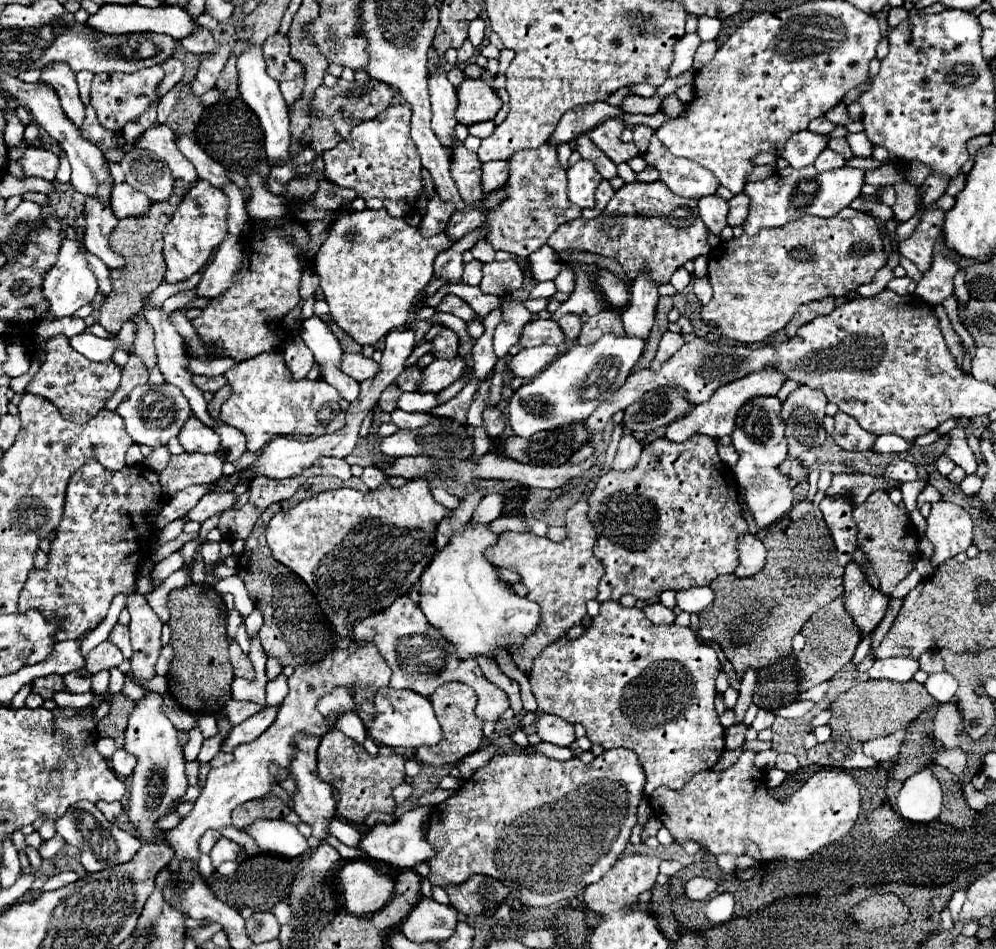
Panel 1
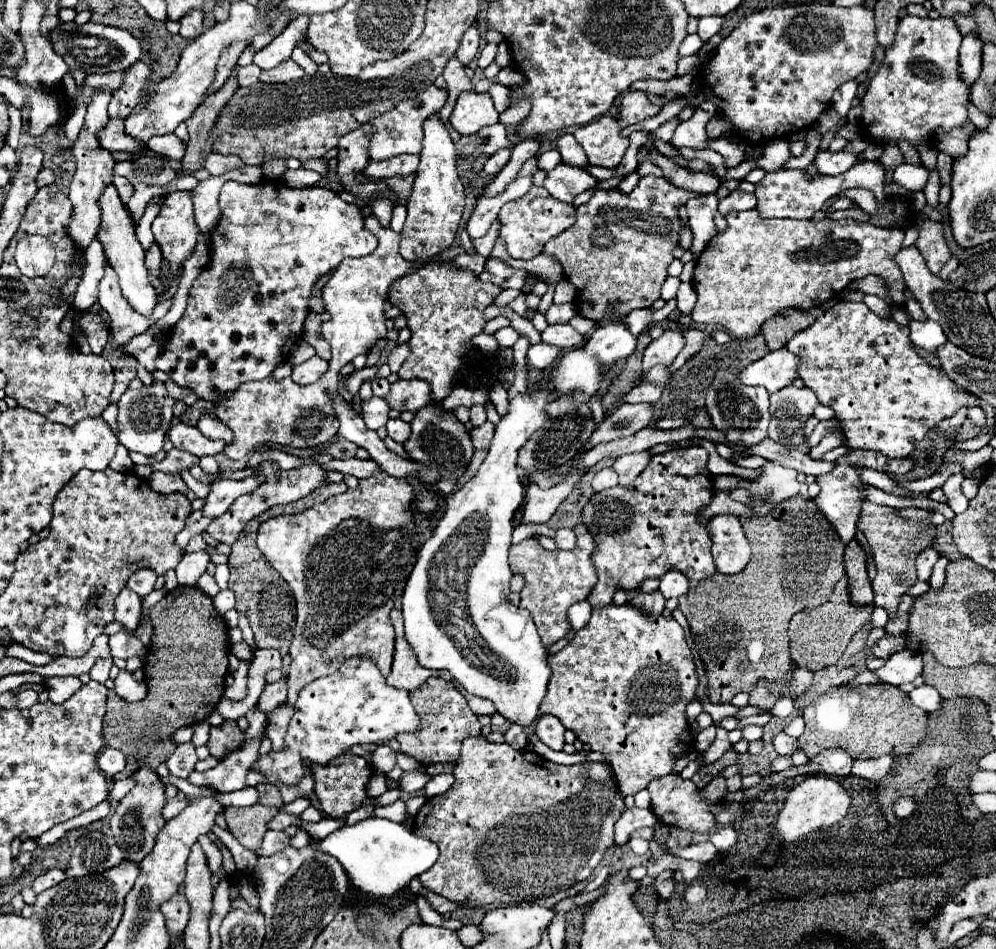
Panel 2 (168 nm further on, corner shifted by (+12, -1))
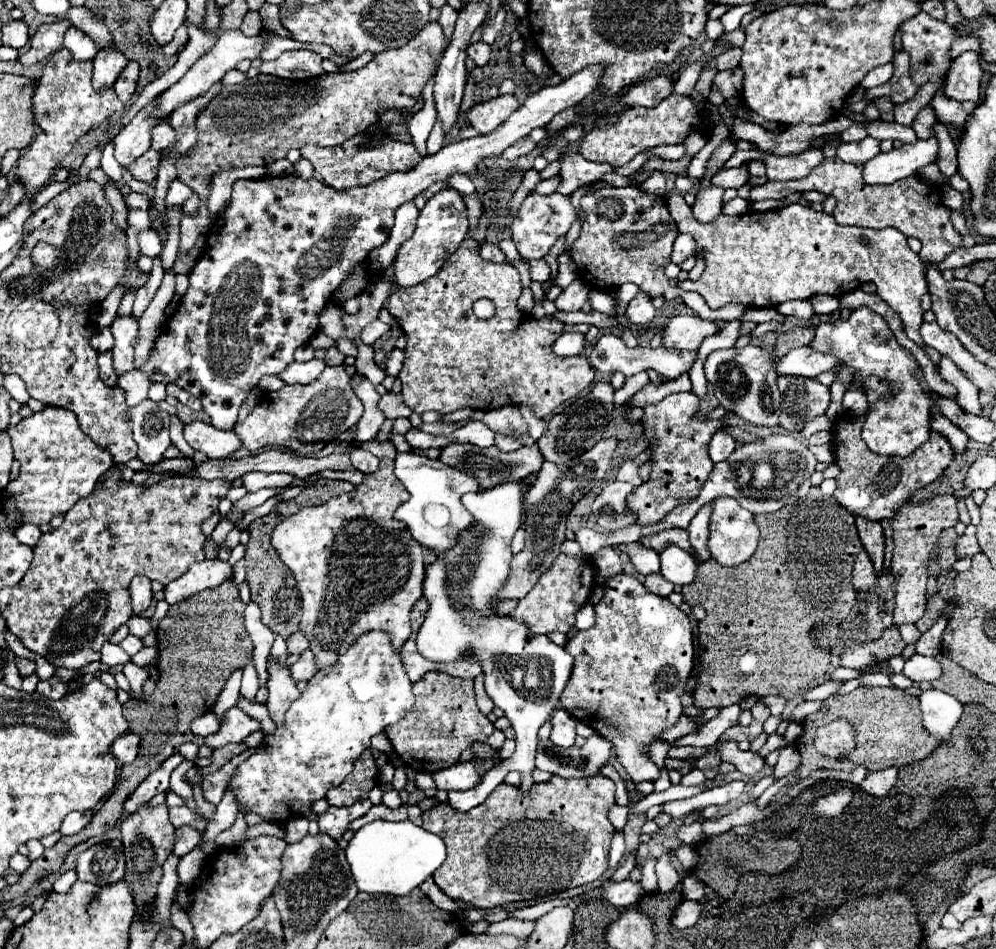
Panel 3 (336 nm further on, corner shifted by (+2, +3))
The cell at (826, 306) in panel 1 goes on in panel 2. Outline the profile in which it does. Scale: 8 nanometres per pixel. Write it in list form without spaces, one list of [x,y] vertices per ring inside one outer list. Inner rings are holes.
[[[787,309],[783,315],[775,315],[771,317],[771,321],[765,321],[761,333],[765,335],[767,347],[775,351],[775,349],[785,347],[785,341],[789,341],[797,331],[807,329],[813,321],[815,317],[807,311]]]

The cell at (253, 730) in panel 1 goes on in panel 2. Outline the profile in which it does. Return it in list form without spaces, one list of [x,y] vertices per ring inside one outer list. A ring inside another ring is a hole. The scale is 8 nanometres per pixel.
[[[283,677],[281,681],[271,683],[271,685],[265,687],[265,691],[263,691],[261,699],[257,701],[255,709],[261,711],[261,713],[269,713],[275,707],[279,707],[281,701],[285,701],[285,699],[287,699],[287,685],[285,685],[285,677]]]

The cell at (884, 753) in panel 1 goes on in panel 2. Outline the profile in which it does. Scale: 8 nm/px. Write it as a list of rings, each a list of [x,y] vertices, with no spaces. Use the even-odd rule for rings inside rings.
[[[881,755],[875,759],[857,759],[853,763],[853,775],[877,783],[887,775],[887,771],[891,769],[891,763],[893,759],[889,755]]]

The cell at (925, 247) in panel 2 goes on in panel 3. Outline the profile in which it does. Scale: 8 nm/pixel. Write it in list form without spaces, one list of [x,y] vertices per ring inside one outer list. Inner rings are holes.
[[[839,157],[823,159],[805,179],[793,181],[767,181],[761,187],[751,189],[751,201],[783,199],[795,191],[819,191],[837,199],[833,217],[841,225],[859,225],[871,229],[895,227],[907,237],[917,237],[923,243],[923,261],[937,263],[949,253],[961,247],[961,235],[951,223],[951,211],[943,205],[943,187],[925,183],[921,177],[911,175],[895,181],[893,185],[867,185],[863,181],[863,165],[843,163]]]

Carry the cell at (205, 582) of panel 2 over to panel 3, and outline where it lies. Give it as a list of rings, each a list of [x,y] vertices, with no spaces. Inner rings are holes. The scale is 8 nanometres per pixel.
[[[205,559],[201,563],[189,565],[187,573],[183,573],[179,579],[171,581],[165,587],[163,597],[169,605],[175,605],[175,603],[181,603],[181,601],[209,589],[209,587],[221,585],[231,575],[233,575],[233,571],[231,571],[231,565],[227,561]]]

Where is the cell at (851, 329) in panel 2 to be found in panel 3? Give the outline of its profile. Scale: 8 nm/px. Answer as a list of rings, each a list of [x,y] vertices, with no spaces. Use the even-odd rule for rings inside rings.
[[[861,307],[853,311],[847,319],[819,323],[811,347],[825,353],[829,351],[831,355],[839,357],[841,365],[847,365],[853,373],[861,375],[861,381],[871,375],[891,381],[893,401],[879,401],[877,407],[867,413],[863,425],[863,441],[871,451],[879,455],[907,457],[929,439],[929,415],[935,401],[919,385],[919,367],[915,363],[915,357],[907,349],[899,347],[883,317],[871,313],[871,309],[867,307]]]

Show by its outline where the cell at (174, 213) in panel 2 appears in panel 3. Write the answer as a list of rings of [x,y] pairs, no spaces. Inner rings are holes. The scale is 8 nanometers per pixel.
[[[175,179],[167,191],[167,207],[171,205],[183,205],[187,201],[187,197],[193,193],[191,187],[187,187],[183,181]]]

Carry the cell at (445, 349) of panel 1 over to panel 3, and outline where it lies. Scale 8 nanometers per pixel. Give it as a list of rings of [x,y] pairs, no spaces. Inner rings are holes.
[[[463,239],[459,249],[443,263],[437,275],[409,289],[395,289],[387,301],[387,311],[397,319],[407,337],[403,369],[399,371],[403,401],[419,415],[425,411],[447,415],[459,409],[491,411],[505,405],[527,405],[535,417],[545,419],[567,399],[587,389],[595,381],[595,369],[585,355],[557,357],[553,353],[551,347],[563,333],[565,325],[553,315],[543,319],[535,319],[533,315],[527,317],[527,313],[517,307],[517,297],[523,289],[517,269],[509,263],[485,261],[479,255],[479,247],[477,241]],[[481,297],[495,297],[495,315],[491,319],[479,319],[473,313],[473,303]]]

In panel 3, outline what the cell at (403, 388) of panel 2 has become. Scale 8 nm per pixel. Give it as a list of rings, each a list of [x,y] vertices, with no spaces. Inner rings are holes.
[[[393,393],[383,395],[377,407],[387,419],[399,419],[399,417],[409,417],[411,415],[411,409],[401,401],[401,395],[393,395]]]

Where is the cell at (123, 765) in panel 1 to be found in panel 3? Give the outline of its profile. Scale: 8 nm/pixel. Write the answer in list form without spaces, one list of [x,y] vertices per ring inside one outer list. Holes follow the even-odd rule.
[[[125,733],[121,735],[121,739],[113,743],[113,755],[121,765],[133,763],[137,753],[139,753],[139,737],[133,733]]]

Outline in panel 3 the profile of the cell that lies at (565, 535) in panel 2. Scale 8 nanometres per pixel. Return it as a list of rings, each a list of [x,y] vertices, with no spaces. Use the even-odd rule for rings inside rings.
[[[769,435],[769,437],[759,437],[757,441],[745,443],[743,447],[737,447],[725,461],[717,463],[709,475],[709,479],[705,481],[703,489],[699,491],[697,497],[693,497],[689,503],[685,505],[677,505],[667,517],[663,517],[663,521],[655,523],[655,525],[631,525],[613,533],[597,533],[595,529],[579,529],[577,535],[577,543],[581,545],[583,553],[587,557],[593,557],[601,547],[605,545],[619,545],[619,543],[635,543],[641,541],[643,537],[655,535],[659,531],[665,529],[687,529],[691,519],[697,515],[697,511],[713,501],[713,497],[719,495],[729,495],[733,499],[739,501],[741,507],[749,509],[751,513],[759,515],[759,513],[773,513],[785,505],[791,505],[793,501],[805,497],[811,489],[811,475],[815,473],[815,465],[817,459],[815,455],[807,449],[807,443],[803,443],[801,439],[793,437],[793,435]]]

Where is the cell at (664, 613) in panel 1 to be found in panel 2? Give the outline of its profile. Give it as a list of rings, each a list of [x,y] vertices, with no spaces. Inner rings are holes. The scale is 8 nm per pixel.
[[[659,591],[655,593],[637,593],[633,599],[631,599],[631,605],[637,607],[639,611],[647,613],[647,615],[661,615],[663,609],[665,609],[665,599]]]

